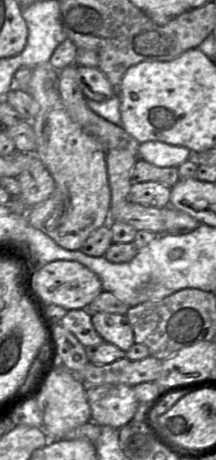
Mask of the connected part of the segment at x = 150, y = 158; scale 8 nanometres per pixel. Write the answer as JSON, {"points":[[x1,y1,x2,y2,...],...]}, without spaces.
{"points":[[161,141,143,142,138,147,138,157,158,167,178,167,192,155,193,152,184,146]]}

